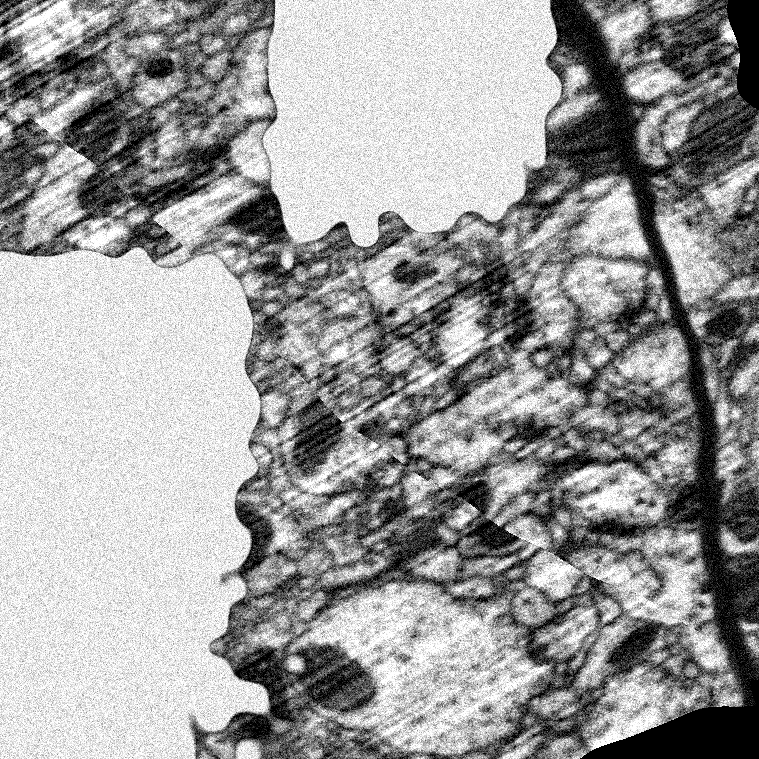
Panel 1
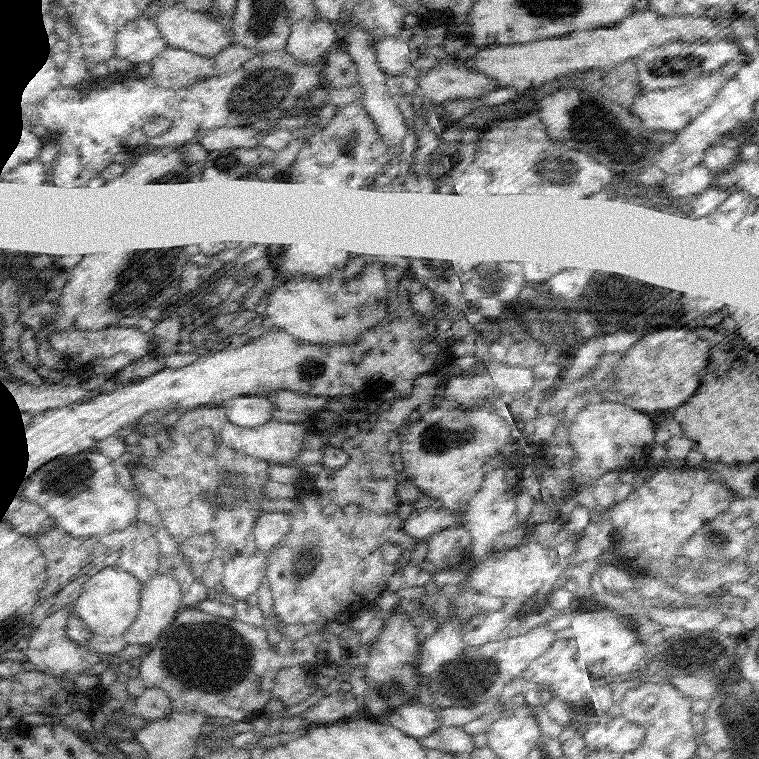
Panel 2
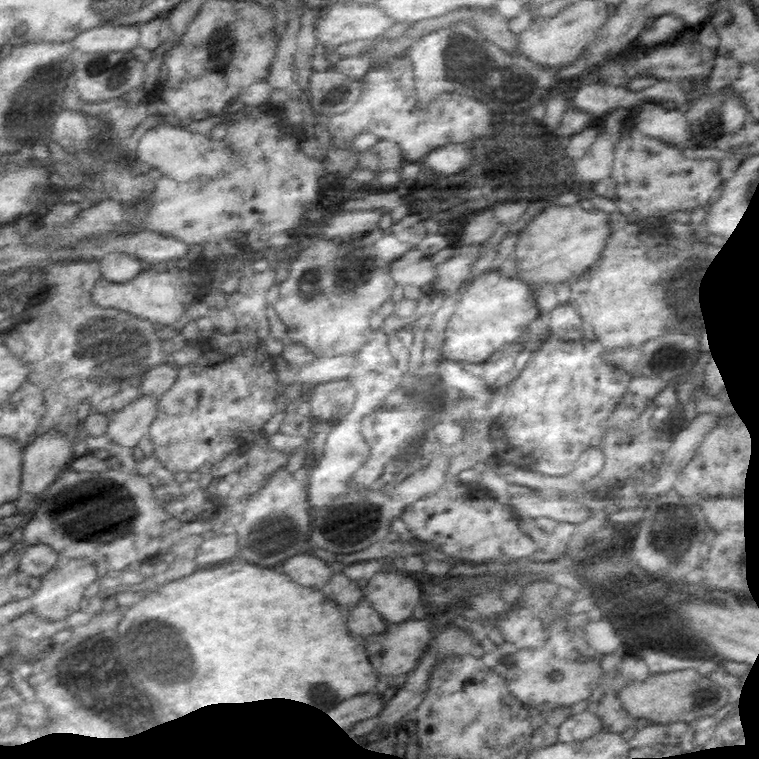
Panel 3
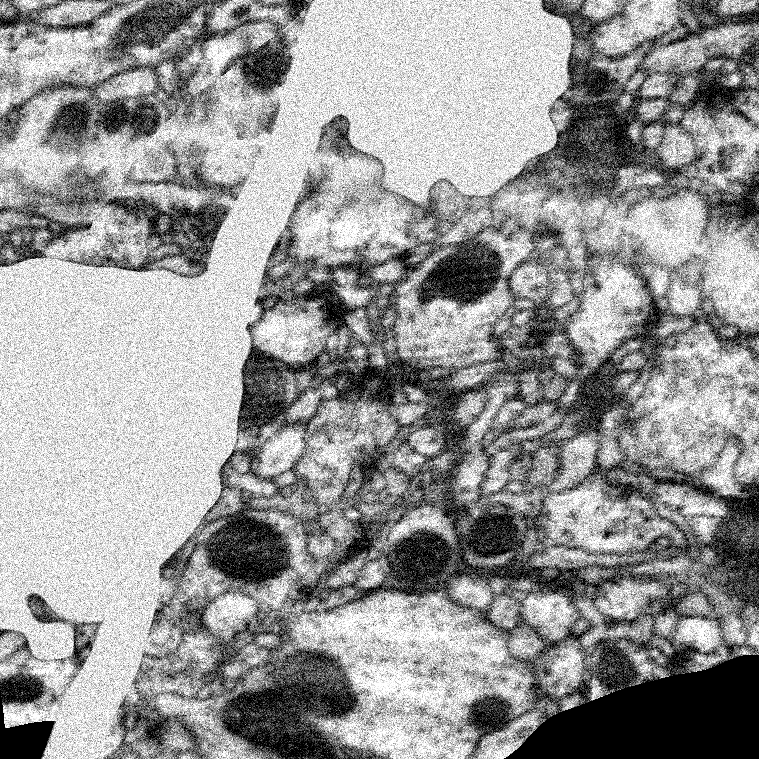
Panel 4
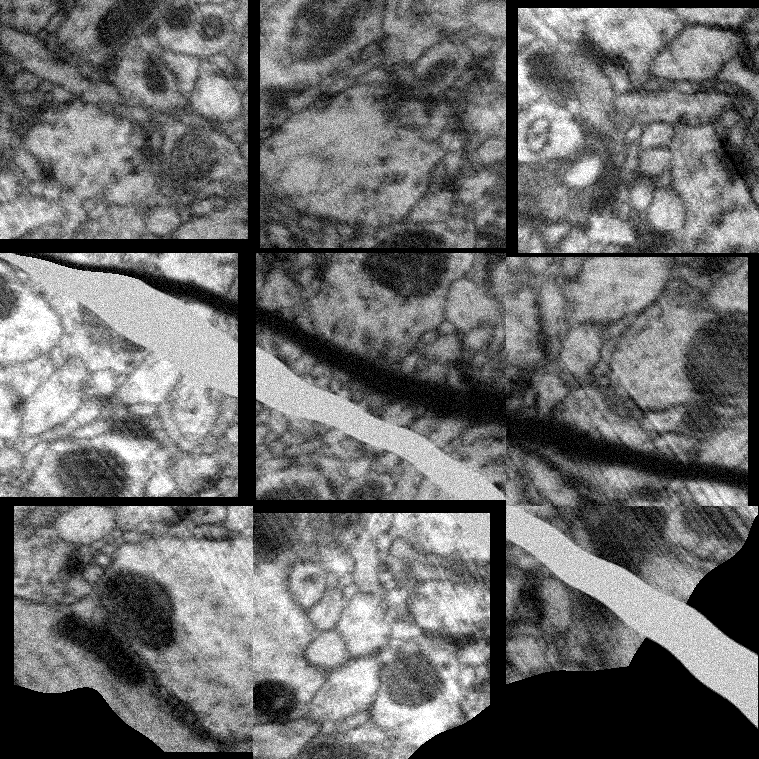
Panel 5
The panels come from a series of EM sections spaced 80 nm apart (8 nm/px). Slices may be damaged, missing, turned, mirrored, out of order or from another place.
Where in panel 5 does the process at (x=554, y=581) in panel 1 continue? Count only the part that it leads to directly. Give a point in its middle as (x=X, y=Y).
(x=363, y=624)

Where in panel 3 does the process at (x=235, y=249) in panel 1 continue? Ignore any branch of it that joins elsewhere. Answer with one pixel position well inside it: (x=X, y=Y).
(x=116, y=268)

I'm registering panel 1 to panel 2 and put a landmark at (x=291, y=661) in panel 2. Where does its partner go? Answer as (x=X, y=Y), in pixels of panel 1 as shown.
(x=317, y=529)

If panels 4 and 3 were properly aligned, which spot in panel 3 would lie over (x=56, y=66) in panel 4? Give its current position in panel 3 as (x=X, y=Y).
(x=49, y=11)

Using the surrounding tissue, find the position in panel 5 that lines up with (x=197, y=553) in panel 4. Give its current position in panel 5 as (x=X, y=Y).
(x=36, y=467)

